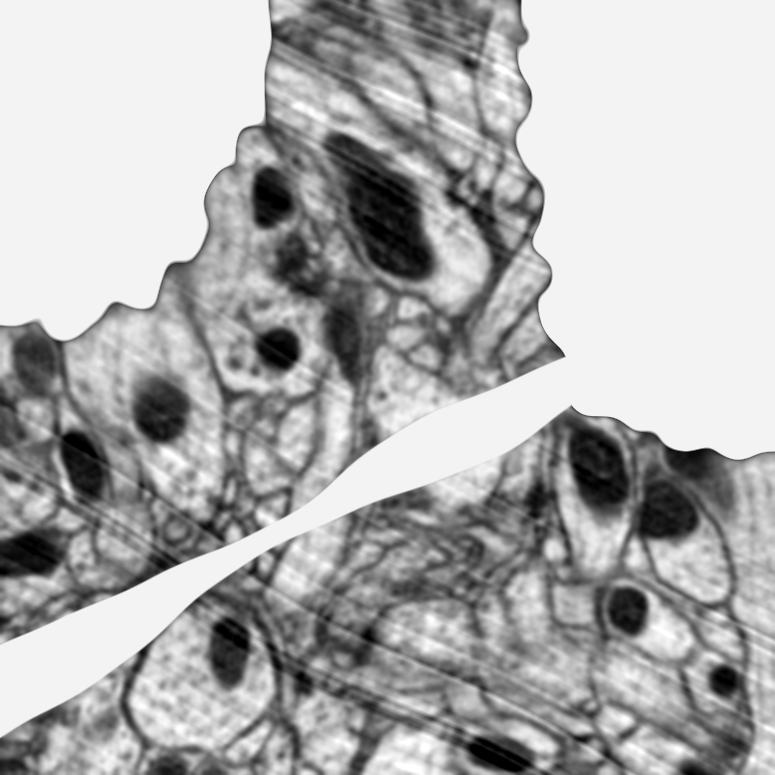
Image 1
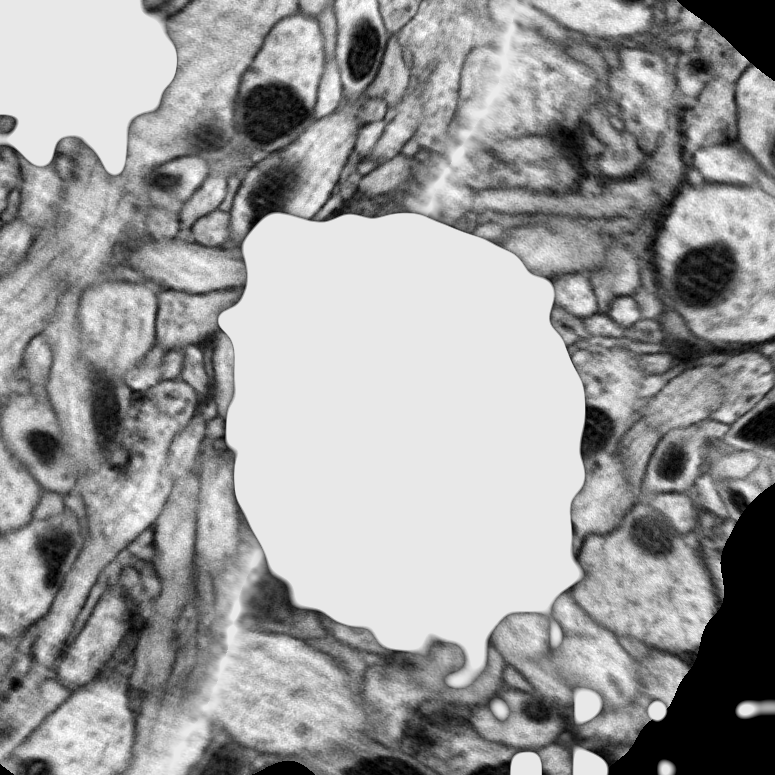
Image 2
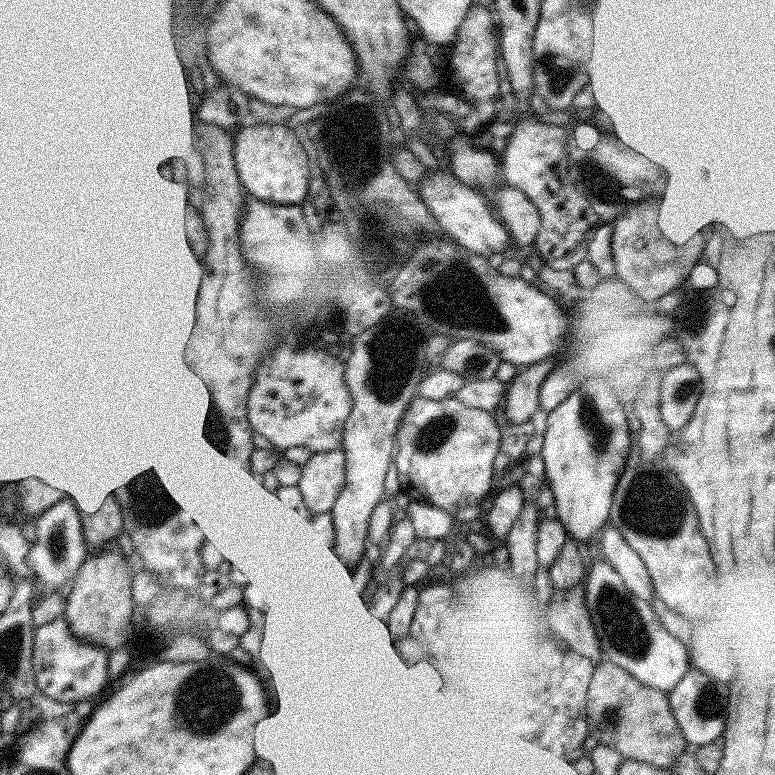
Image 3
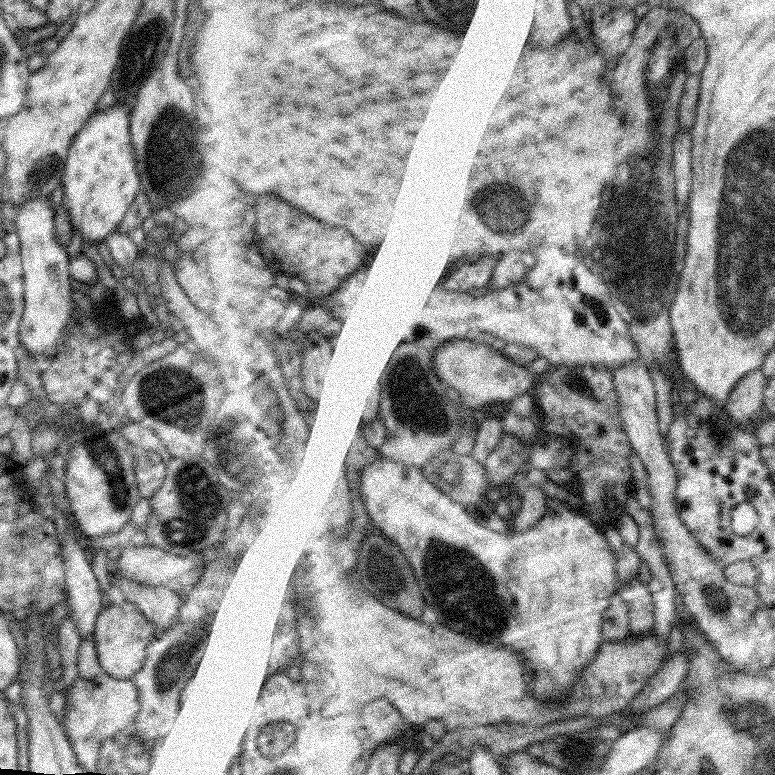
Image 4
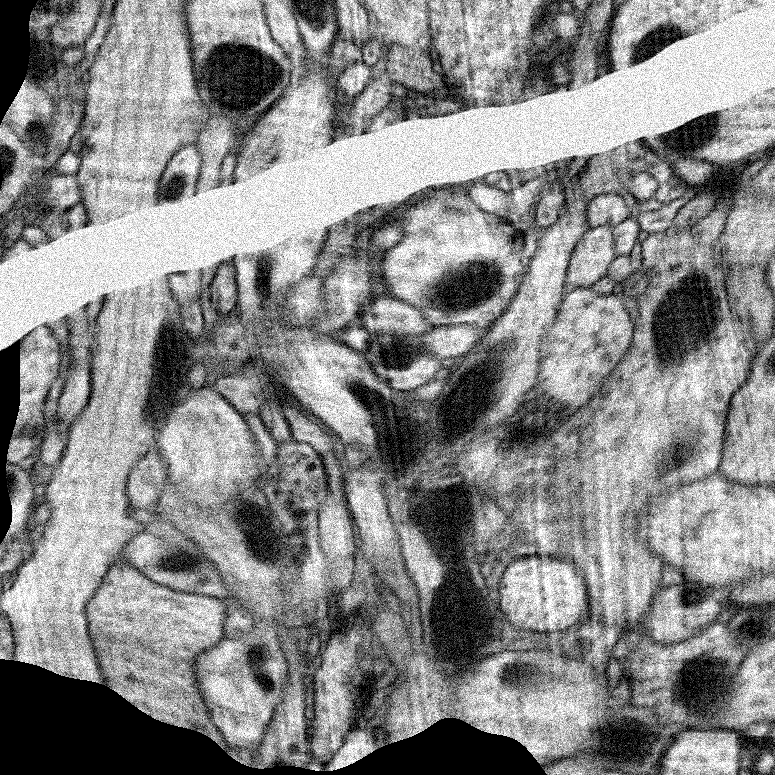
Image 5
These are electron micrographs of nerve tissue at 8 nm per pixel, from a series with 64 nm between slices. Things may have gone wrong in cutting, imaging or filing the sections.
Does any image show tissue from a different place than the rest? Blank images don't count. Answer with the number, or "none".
4

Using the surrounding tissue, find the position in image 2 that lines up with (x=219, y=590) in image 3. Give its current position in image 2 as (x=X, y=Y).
(x=605, y=337)

